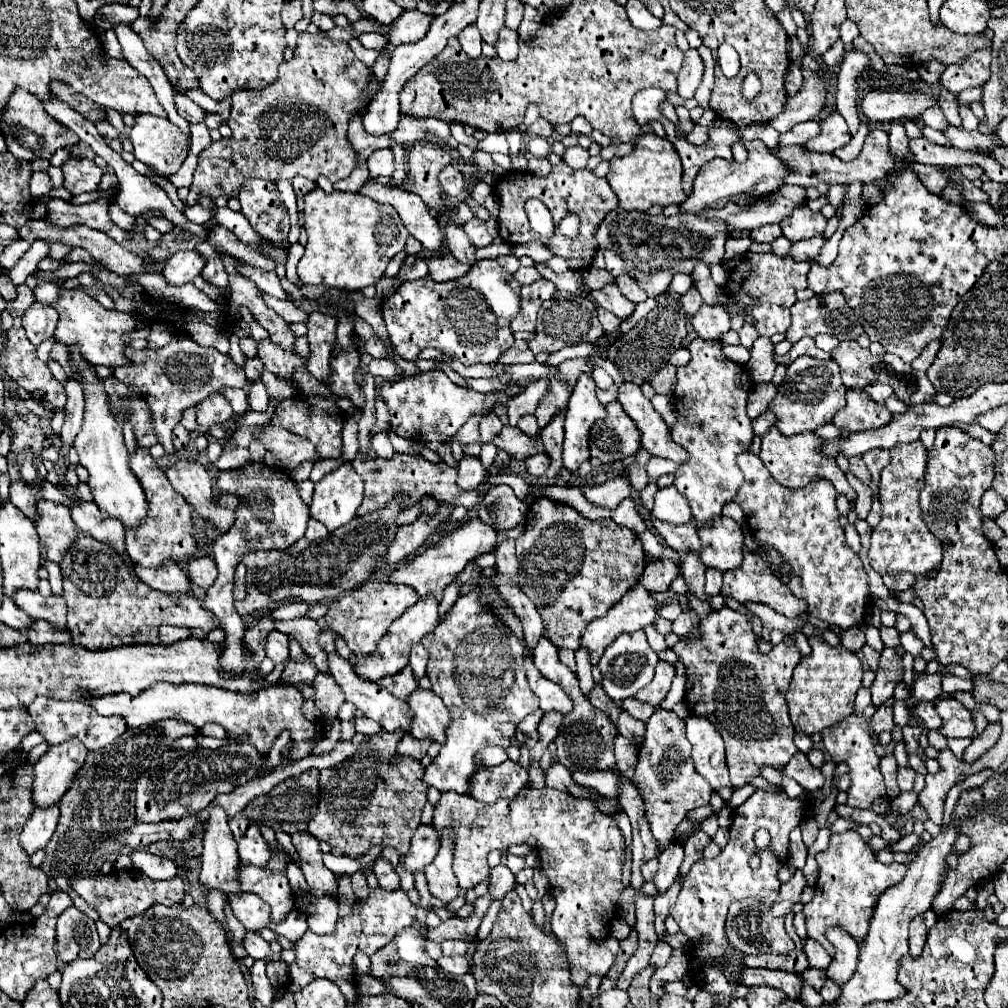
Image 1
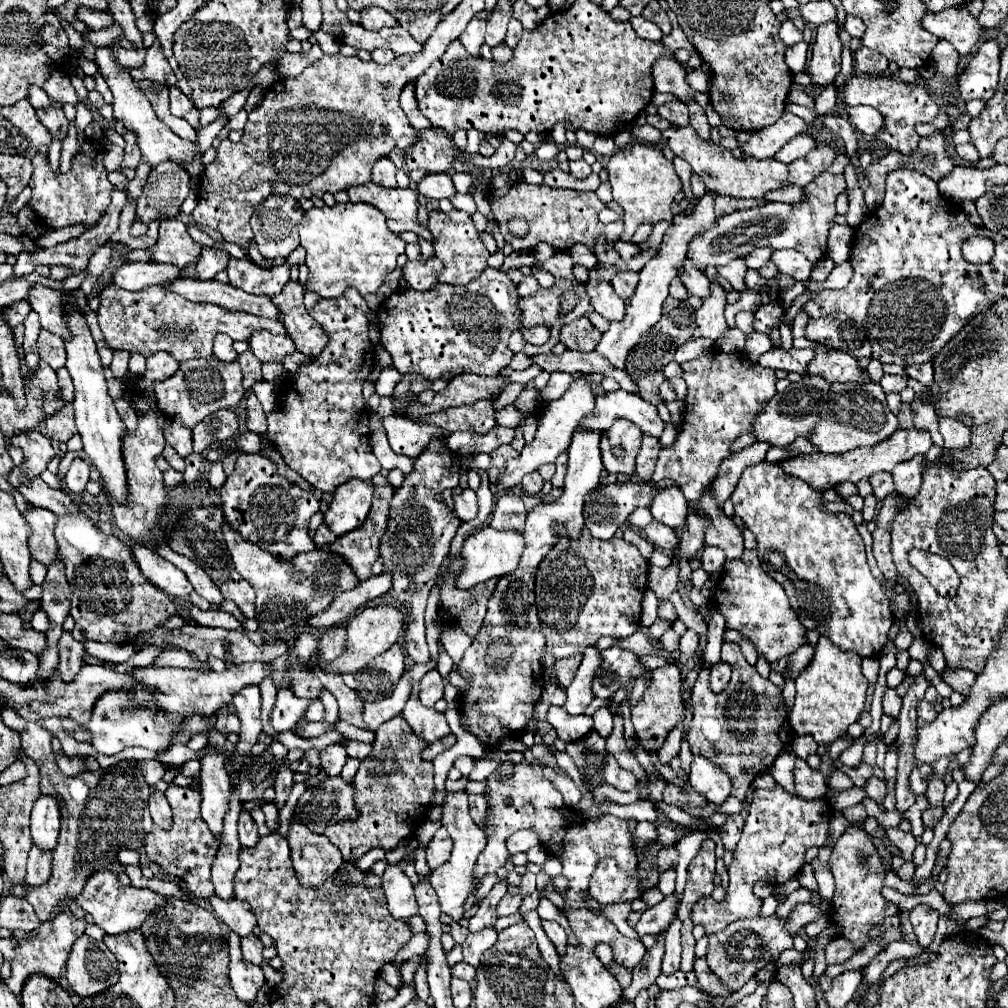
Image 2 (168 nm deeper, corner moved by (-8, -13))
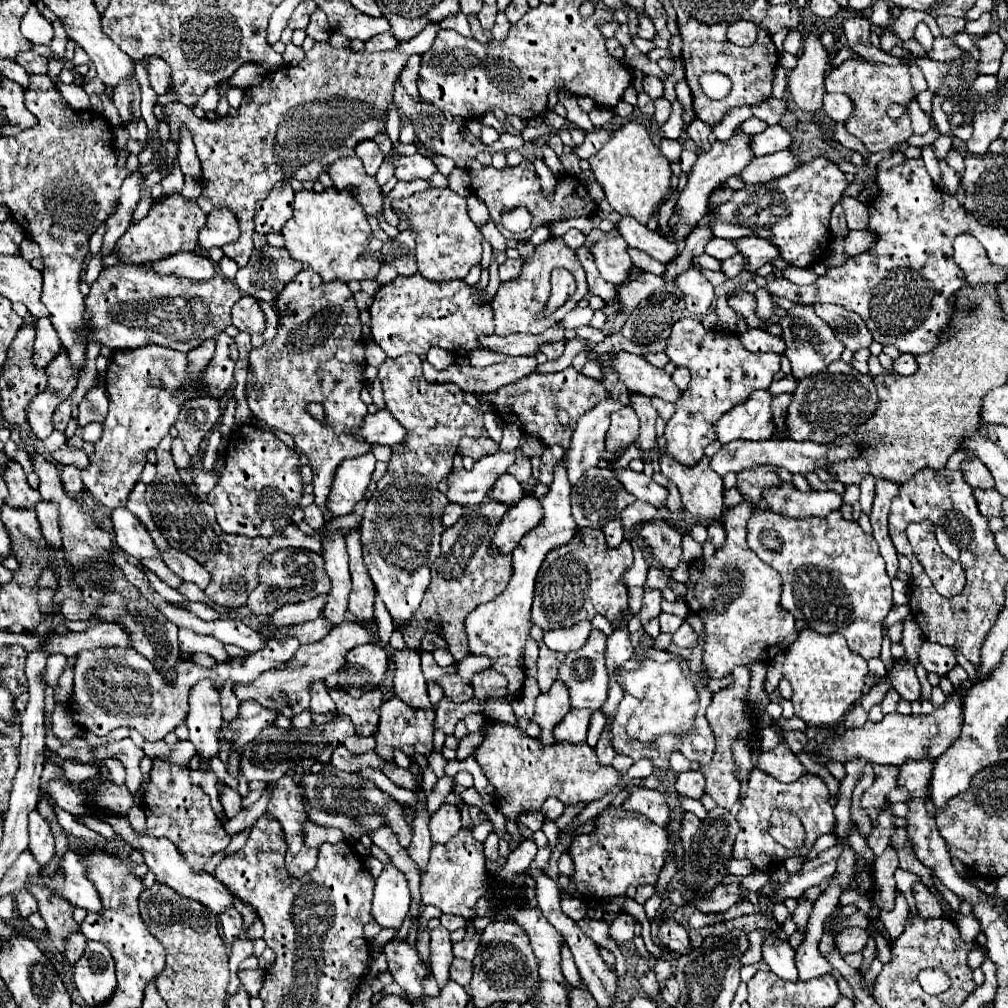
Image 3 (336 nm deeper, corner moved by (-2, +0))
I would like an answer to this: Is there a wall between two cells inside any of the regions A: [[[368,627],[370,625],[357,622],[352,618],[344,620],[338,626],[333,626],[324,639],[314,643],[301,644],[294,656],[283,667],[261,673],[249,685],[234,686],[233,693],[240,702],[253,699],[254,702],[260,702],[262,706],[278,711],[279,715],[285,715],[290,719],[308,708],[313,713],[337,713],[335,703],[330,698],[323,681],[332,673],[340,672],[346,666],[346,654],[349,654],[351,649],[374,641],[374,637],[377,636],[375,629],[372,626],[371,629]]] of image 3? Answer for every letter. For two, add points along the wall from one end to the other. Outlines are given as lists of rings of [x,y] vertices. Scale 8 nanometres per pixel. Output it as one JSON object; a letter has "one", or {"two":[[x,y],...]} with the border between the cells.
{"A":{"two":[[322,682],[315,680],[308,686],[309,707]]}}

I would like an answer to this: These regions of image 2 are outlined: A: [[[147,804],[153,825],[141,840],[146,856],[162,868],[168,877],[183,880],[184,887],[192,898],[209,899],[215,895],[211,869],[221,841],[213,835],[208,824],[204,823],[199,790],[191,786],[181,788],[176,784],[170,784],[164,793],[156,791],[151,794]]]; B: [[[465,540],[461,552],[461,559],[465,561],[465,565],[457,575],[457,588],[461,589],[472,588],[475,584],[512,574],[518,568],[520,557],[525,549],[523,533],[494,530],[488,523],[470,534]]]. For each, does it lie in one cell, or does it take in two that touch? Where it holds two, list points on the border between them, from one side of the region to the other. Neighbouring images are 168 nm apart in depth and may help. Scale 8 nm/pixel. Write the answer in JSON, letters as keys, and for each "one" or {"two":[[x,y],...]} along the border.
{"A":{"two":[[163,793],[171,811],[170,824],[166,828],[157,824],[153,825]]},"B":"one"}

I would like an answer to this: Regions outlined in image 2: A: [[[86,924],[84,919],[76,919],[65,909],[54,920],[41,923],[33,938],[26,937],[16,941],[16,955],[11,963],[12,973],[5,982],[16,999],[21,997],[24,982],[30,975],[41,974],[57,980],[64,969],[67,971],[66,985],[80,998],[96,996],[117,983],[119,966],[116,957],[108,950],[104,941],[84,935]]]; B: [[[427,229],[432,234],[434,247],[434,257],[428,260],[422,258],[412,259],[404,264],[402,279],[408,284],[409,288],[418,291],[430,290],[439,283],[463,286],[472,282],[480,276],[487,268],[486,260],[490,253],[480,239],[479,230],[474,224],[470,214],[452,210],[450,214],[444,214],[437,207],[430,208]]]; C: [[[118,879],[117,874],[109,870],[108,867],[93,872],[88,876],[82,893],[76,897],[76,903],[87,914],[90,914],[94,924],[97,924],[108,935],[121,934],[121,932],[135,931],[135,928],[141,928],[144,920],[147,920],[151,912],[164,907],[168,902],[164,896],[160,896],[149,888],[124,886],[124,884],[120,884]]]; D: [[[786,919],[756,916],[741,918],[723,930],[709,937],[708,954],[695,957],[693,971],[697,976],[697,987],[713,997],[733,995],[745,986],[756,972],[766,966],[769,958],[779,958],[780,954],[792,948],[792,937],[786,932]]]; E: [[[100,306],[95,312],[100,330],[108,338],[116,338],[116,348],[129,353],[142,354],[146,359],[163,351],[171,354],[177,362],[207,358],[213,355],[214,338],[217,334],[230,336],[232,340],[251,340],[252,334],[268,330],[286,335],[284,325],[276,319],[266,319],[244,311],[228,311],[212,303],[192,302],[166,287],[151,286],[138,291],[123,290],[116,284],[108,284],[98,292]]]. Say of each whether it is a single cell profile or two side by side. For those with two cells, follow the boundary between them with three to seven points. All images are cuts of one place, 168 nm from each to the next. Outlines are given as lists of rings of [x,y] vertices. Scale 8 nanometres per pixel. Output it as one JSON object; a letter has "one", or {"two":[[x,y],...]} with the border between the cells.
{"A":{"two":[[83,935],[72,945],[64,965],[65,968]]},"B":{"two":[[434,258],[437,258],[443,266],[438,276],[439,282]]},"C":"one","D":{"two":[[705,956],[707,967],[732,993]]},"E":"one"}

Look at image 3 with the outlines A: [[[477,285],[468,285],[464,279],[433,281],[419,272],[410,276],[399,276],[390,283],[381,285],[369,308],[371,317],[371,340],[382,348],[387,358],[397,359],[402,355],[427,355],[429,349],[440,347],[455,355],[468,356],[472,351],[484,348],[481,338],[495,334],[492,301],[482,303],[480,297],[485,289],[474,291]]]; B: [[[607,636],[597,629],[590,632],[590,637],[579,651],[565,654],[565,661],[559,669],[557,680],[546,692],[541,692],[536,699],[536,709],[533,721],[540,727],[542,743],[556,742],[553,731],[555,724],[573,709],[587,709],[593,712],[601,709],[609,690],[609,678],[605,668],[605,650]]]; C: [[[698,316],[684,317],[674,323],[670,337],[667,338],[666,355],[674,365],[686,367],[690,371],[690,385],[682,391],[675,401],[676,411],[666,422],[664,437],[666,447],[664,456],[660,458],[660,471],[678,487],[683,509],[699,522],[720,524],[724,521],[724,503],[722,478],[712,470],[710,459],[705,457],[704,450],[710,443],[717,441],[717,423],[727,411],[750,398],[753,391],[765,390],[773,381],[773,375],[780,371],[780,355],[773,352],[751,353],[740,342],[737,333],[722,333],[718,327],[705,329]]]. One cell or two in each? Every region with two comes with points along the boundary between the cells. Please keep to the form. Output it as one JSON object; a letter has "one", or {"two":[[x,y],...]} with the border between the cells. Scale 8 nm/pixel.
{"A":"one","B":{"two":[[557,680],[560,680],[568,688],[571,707]]},"C":{"two":[[665,455],[670,455],[685,467],[697,463],[704,455]]}}

